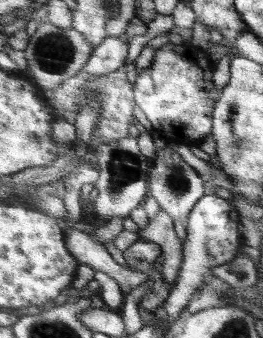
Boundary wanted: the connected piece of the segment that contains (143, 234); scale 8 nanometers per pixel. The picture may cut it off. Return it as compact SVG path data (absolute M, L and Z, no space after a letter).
M160 209L158 214L149 221L148 226L138 233L138 240L155 242L160 246L161 256L164 256L162 292L168 294L176 284L176 277L183 257L183 243L175 232L172 218L168 218L164 214L164 210Z

